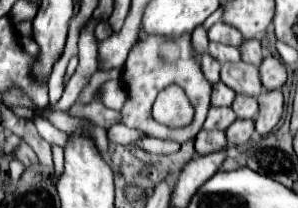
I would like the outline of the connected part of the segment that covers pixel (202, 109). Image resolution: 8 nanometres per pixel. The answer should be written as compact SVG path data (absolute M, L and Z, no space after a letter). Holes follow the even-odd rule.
M139 31L135 45L131 47L127 61L123 65L123 73L121 73L123 85L127 89L127 99L125 105L121 109L121 123L141 131L147 137L157 137L157 139L169 139L169 141L177 141L177 143L185 143L191 141L199 129L203 127L203 121L207 117L209 111L209 97L211 97L211 85L205 79L203 71L201 71L201 63L199 63L199 55L191 45L191 35L181 35L179 39L167 39L161 35L147 35L145 31ZM151 51L159 51L161 55L155 57L155 61L151 63ZM171 83L177 83L183 87L183 91L187 93L189 101L195 107L195 119L189 127L183 129L169 129L165 125L159 125L153 117L151 117L151 105L157 97L157 93L165 87L169 87Z

